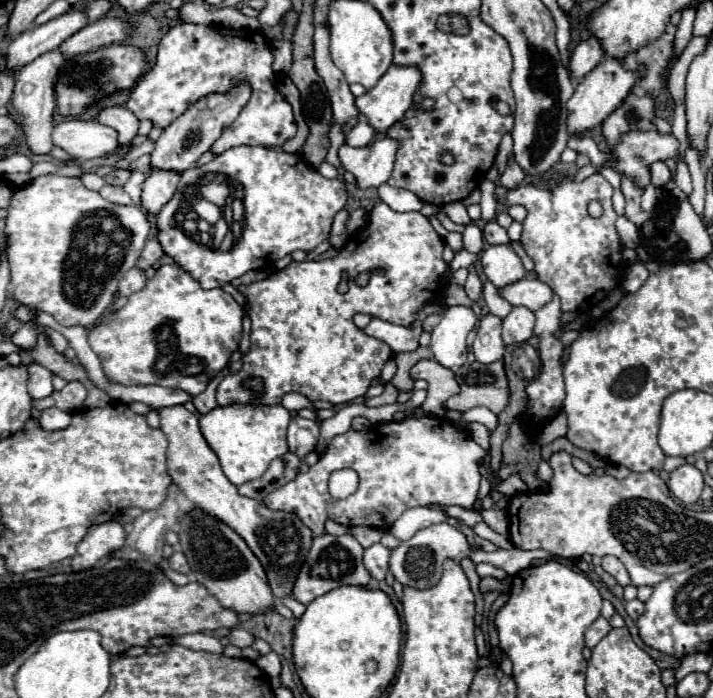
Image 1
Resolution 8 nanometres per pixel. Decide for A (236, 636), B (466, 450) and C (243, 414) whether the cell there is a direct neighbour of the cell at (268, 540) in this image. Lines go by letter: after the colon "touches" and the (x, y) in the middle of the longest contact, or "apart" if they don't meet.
A: apart
B: touches (291, 512)
C: touches (215, 454)

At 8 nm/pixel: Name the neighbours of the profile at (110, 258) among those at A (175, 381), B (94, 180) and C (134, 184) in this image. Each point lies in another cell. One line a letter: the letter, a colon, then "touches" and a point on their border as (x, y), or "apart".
A: touches (99, 319)
B: touches (85, 186)
C: touches (138, 207)

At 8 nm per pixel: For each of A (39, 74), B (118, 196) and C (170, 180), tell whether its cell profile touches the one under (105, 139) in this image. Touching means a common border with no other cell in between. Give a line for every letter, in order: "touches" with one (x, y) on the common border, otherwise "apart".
A: touches (52, 135)
B: apart
C: apart

